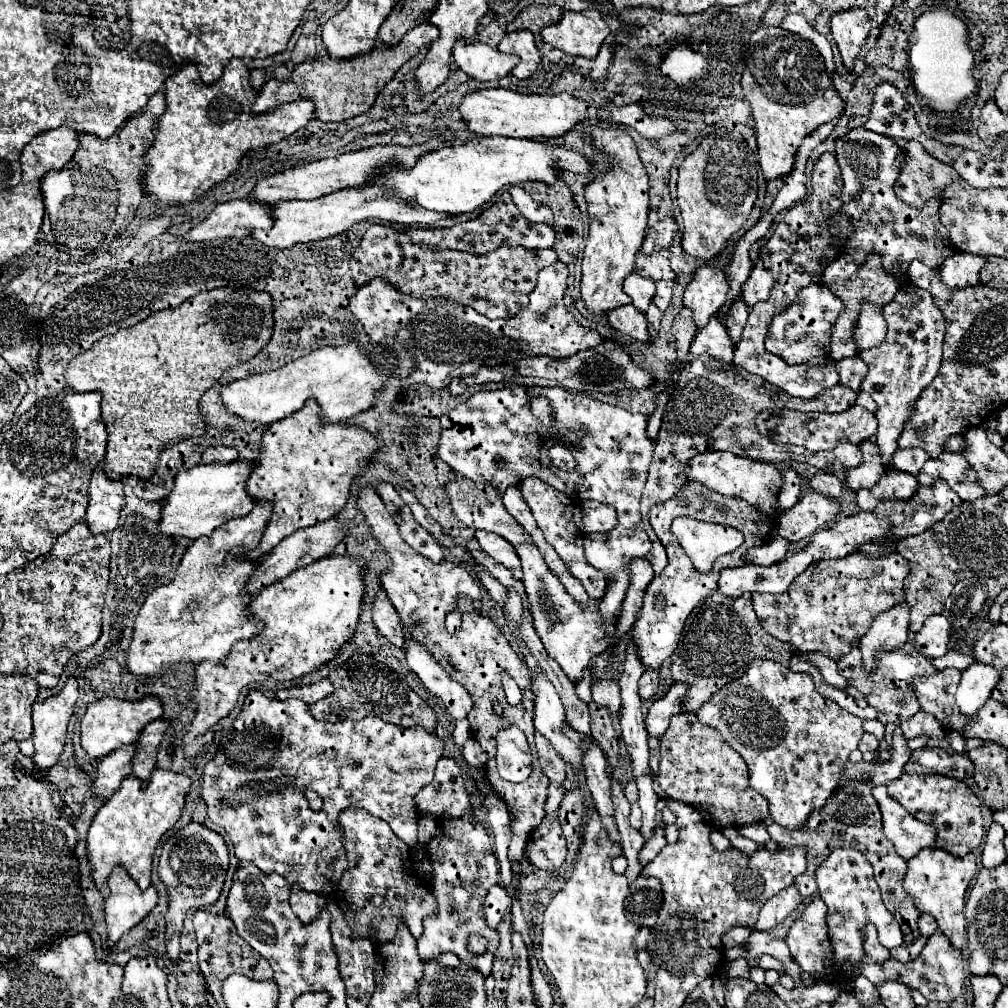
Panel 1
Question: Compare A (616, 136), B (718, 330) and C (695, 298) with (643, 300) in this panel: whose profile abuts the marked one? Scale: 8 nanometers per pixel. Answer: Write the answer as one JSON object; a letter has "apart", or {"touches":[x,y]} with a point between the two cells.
{"A":{"touches":[623,289]},"B":"apart","C":"apart"}

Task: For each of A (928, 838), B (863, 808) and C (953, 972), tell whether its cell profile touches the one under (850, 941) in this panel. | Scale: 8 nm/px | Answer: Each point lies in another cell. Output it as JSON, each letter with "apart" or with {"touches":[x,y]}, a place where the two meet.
{"A":"apart","B":{"touches":[873,876]},"C":{"touches":[858,965]}}

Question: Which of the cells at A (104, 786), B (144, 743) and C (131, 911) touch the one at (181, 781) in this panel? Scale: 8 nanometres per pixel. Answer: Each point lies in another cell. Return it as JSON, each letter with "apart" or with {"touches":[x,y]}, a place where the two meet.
{"A":{"touches":[119,786]},"B":{"touches":[140,778]},"C":{"touches":[128,875]}}

